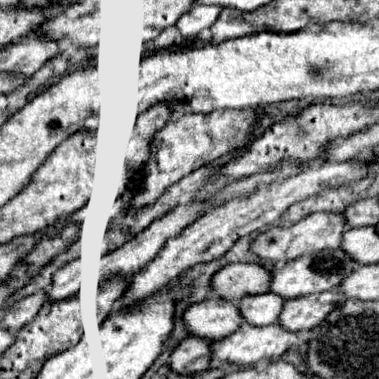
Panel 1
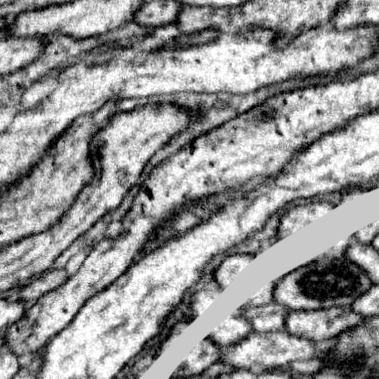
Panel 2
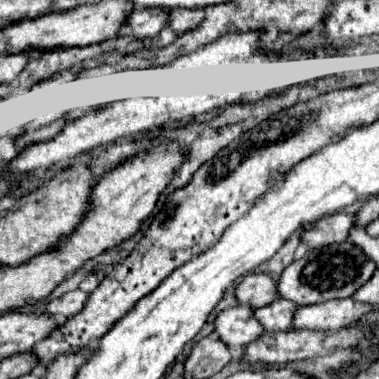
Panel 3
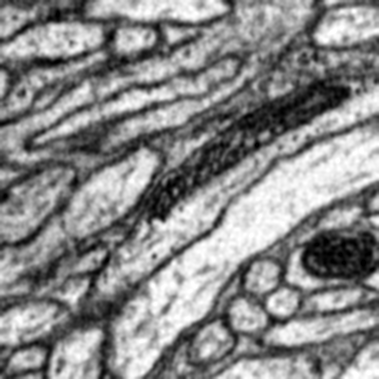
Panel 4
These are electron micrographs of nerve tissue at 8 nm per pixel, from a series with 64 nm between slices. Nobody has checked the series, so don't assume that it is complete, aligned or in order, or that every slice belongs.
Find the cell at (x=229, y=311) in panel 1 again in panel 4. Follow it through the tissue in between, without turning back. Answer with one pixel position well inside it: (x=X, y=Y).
(x=246, y=315)

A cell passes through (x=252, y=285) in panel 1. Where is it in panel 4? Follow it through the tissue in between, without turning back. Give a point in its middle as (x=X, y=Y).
(x=264, y=275)

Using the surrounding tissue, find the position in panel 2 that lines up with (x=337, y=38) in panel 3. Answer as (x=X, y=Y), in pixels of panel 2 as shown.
(x=333, y=36)

